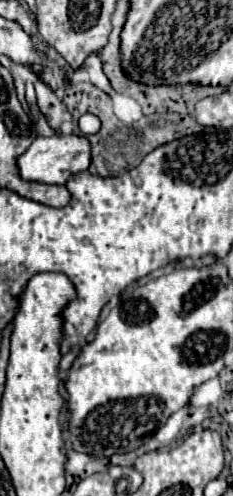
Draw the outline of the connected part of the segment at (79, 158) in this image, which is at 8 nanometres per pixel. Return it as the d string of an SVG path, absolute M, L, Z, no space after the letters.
M67 135L67 137L37 137L31 147L17 157L17 171L25 181L39 181L39 183L53 183L65 185L67 179L79 171L85 171L91 165L91 151L89 141L81 135Z

